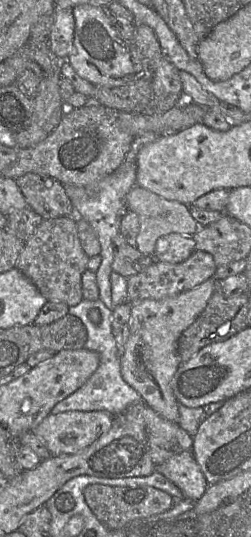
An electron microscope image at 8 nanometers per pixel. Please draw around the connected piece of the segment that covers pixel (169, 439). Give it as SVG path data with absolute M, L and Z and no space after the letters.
M143 401L129 406L122 414L127 420L143 426L155 465L184 451L192 451L193 437L178 423L166 420Z

